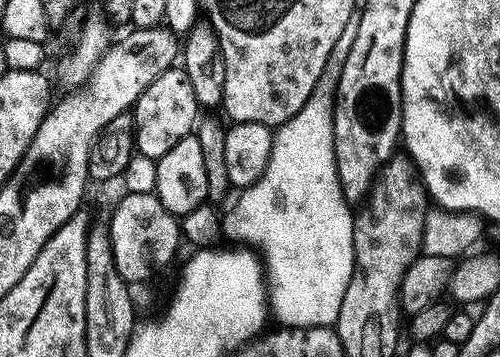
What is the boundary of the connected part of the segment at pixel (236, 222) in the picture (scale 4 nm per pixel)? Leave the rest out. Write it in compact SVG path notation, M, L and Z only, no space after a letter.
M315 94L308 98L308 102L306 103L306 107L303 111L297 112L295 116L291 118L288 122L284 122L283 124L277 125L276 131L273 133L272 139L270 141L270 157L266 162L266 169L264 170L264 174L262 177L255 182L255 184L250 184L248 187L241 189L237 193L238 201L234 204L234 209L231 210L230 213L225 213L224 216L224 228L227 233L230 232L232 235L235 236L238 240L247 240L248 243L251 244L249 247L251 249L254 248L262 248L262 256L261 259L264 261L266 259L266 264L270 267L270 280L268 276L268 308L269 311L272 313L273 319L274 316L278 319L277 323L282 326L289 326L292 328L319 328L321 326L330 326L335 323L338 319L338 315L340 314L340 302L344 302L344 290L348 290L348 282L351 278L354 277L354 273L356 271L354 267L354 216L352 215L352 210L350 212L348 205L348 201L346 199L345 194L342 192L342 187L340 186L340 178L338 177L338 171L336 170L336 158L333 156L332 153L332 100L331 97L328 95L321 96L321 94Z

